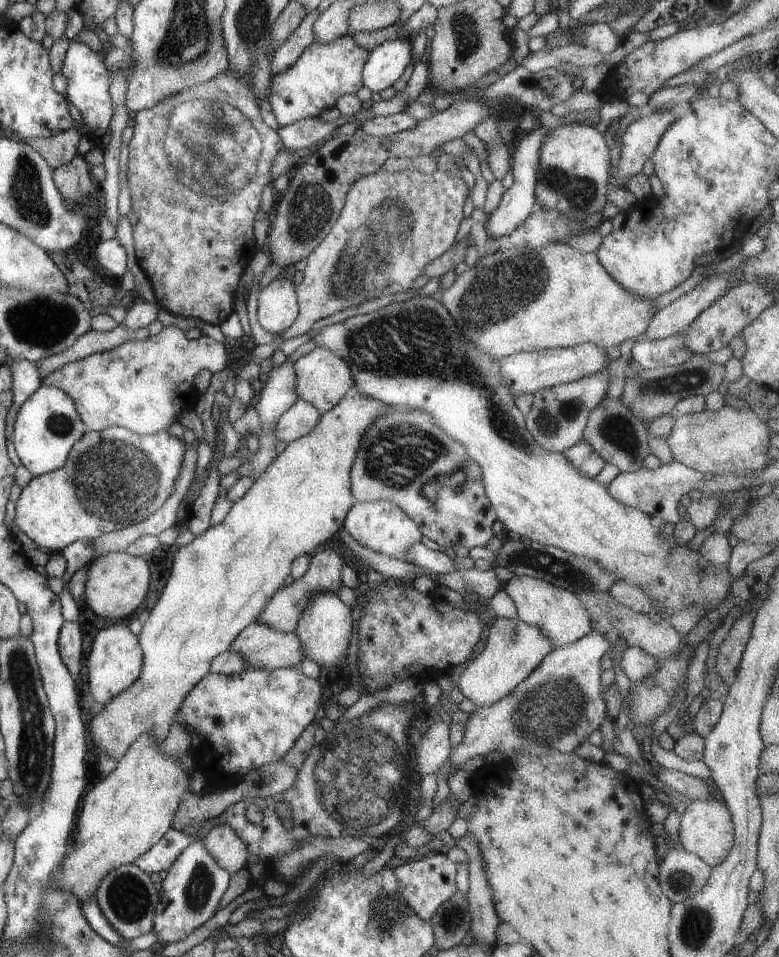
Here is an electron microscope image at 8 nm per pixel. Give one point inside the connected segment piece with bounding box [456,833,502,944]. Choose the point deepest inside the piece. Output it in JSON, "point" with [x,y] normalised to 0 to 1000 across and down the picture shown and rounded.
{"point":[621,961]}

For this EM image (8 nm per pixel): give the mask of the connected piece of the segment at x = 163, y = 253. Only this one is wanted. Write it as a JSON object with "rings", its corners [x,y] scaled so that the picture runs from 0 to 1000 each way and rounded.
{"rings":[[[293,71],[280,77],[280,79],[270,82],[266,86],[259,86],[259,88],[253,90],[244,90],[244,92],[211,102],[200,111],[180,115],[175,119],[172,142],[169,142],[169,146],[164,150],[166,178],[163,189],[167,201],[169,201],[169,219],[177,228],[177,234],[171,237],[176,276],[185,284],[195,305],[200,307],[200,317],[204,321],[226,330],[235,330],[236,332],[249,331],[270,340],[282,340],[302,324],[302,311],[308,290],[331,262],[326,248],[326,233],[336,211],[336,203],[339,196],[349,191],[348,178],[349,173],[352,173],[352,165],[366,156],[362,144],[339,129],[329,106],[329,98],[323,96],[321,90],[323,88],[318,84],[318,77],[306,77],[298,71]]]}

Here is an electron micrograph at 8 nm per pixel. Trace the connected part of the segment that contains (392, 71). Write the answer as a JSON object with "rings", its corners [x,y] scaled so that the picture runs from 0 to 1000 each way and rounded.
{"rings":[[[511,40],[483,48],[472,59],[463,82],[466,90],[478,97],[490,97],[530,65],[528,41]]]}

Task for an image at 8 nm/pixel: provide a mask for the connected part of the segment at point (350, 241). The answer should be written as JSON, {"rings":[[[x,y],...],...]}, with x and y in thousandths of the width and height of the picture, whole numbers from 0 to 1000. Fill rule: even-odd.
{"rings":[[[496,176],[480,180],[480,182],[470,182],[470,184],[462,184],[452,194],[449,199],[444,201],[444,210],[439,219],[436,219],[436,226],[431,230],[424,243],[411,253],[409,257],[403,259],[403,262],[394,269],[395,274],[393,281],[390,282],[390,290],[385,297],[380,300],[380,311],[383,316],[383,331],[377,334],[377,338],[356,351],[354,356],[361,357],[370,355],[384,350],[395,348],[404,338],[412,333],[431,328],[449,321],[457,321],[467,316],[485,312],[489,309],[506,306],[521,306],[529,302],[533,292],[535,292],[544,284],[544,280],[549,276],[555,275],[560,270],[564,270],[573,263],[582,259],[585,253],[585,246],[589,241],[593,230],[596,229],[594,216],[602,206],[602,199],[598,190],[591,185],[578,184],[575,180],[567,180],[567,178],[557,178],[553,182],[543,182],[537,178],[519,178],[515,180],[498,180]]]}

